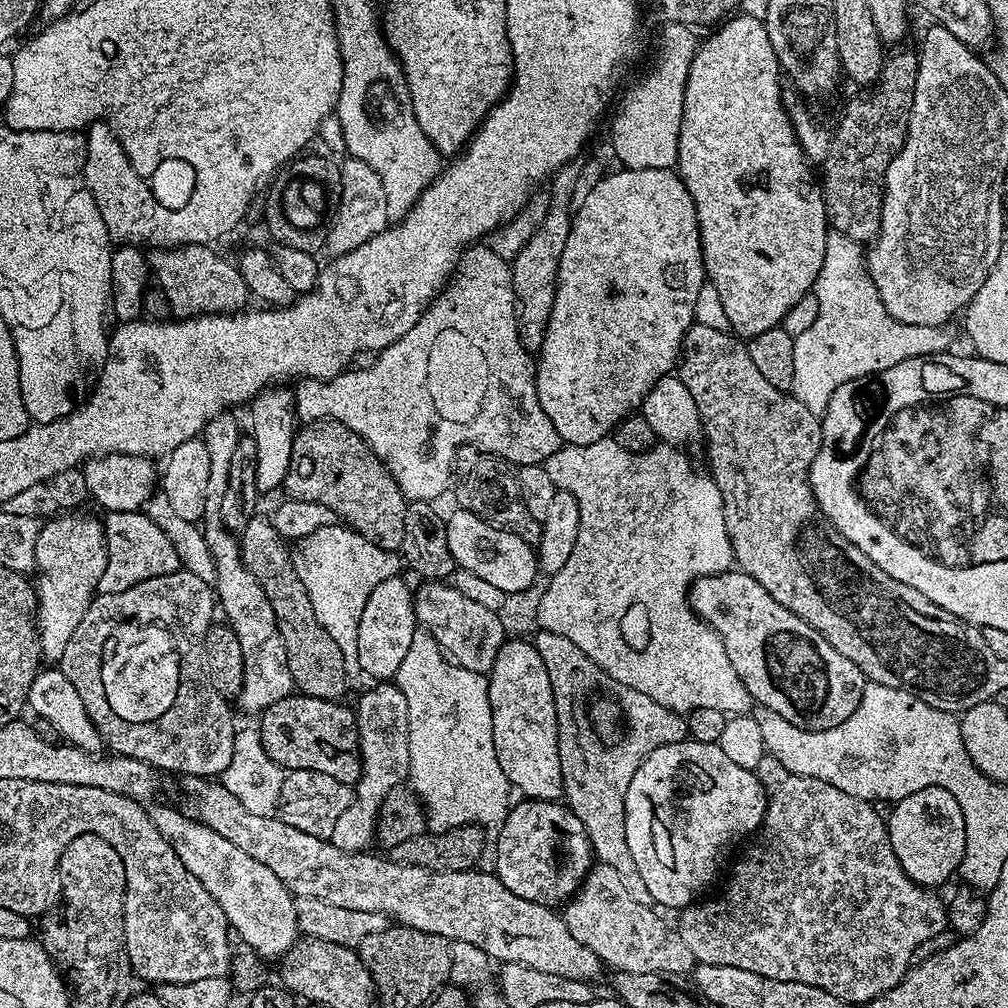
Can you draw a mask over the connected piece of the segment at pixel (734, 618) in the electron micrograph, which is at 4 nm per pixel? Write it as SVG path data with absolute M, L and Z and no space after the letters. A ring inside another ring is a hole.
M739 570L700 576L688 589L692 611L722 638L730 666L756 704L782 714L786 722L817 732L838 726L854 714L866 683L862 670L838 654L814 626L774 602L754 578Z

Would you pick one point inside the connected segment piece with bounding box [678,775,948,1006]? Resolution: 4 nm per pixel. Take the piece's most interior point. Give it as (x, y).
(820, 897)

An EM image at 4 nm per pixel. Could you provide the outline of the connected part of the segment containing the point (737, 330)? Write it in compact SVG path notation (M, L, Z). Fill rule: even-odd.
M736 14L725 19L716 30L717 32L705 44L703 41L697 47L694 58L690 62L682 110L682 130L678 138L676 168L686 190L690 190L690 198L694 198L700 227L700 245L704 251L704 270L707 279L715 286L722 298L729 329L741 338L751 338L762 334L762 330L777 327L780 319L786 314L786 310L790 310L790 306L794 306L798 298L802 298L815 289L818 270L822 270L822 258L826 258L826 238L830 225L824 209L824 193L821 185L817 181L816 184L812 181L813 169L804 159L804 151L798 146L796 131L792 129L792 116L784 109L784 104L780 101L782 69L774 54L774 46L770 46L770 38L763 19L759 16Z

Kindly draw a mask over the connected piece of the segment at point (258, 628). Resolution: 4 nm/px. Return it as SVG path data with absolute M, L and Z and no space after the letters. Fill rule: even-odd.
M232 414L215 416L203 430L202 439L208 455L208 494L207 503L203 505L202 531L206 546L209 547L213 561L216 563L217 578L214 592L217 597L224 596L222 612L228 615L227 623L236 632L238 642L242 646L242 662L244 663L244 681L240 687L238 702L244 712L259 714L274 702L282 702L282 698L293 695L294 685L290 666L286 658L286 646L282 642L282 634L278 634L278 622L274 618L274 610L270 610L270 602L254 574L244 565L240 557L240 541L229 529L225 528L218 511L222 495L221 489L228 482L230 462L234 458L234 448L242 435L242 429L236 425Z

